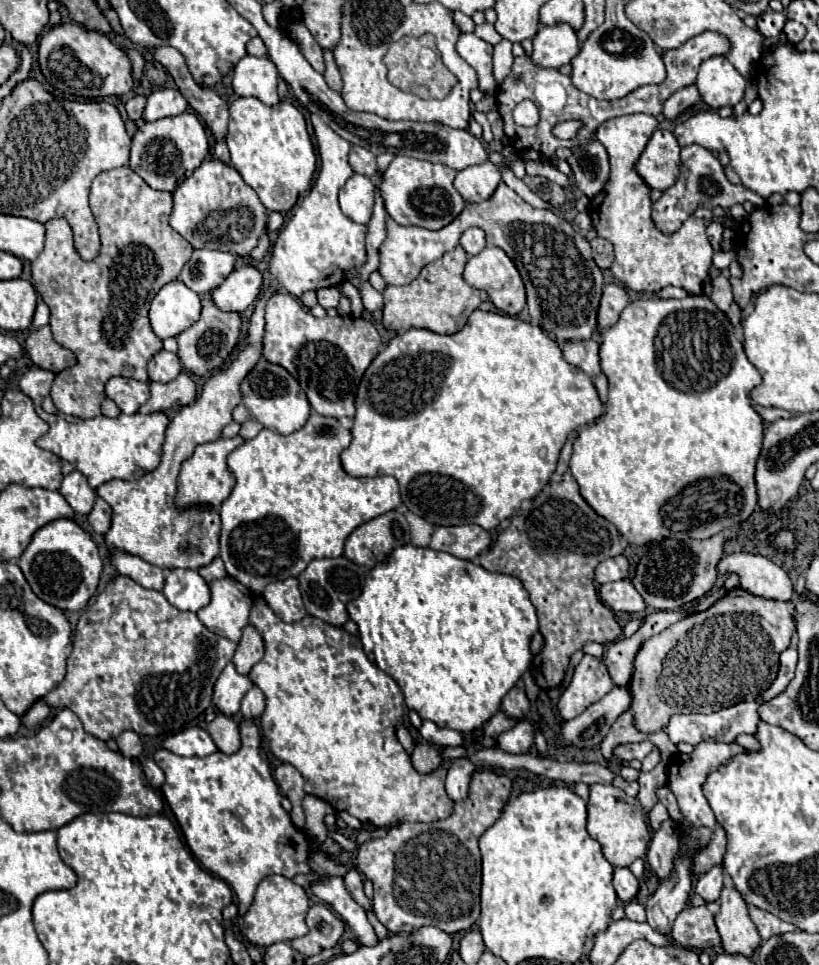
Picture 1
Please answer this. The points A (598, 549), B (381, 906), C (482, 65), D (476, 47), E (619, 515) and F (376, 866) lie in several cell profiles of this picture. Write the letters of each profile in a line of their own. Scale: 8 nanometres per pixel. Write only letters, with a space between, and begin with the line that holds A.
A
B F
C D
E

